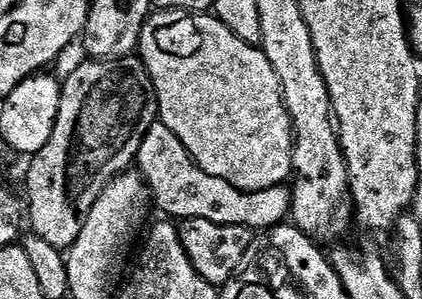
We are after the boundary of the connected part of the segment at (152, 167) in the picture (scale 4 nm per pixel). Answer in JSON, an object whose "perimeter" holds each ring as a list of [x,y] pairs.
{"perimeter":[[[164,127],[150,129],[145,136],[145,144],[137,152],[135,165],[149,187],[156,208],[158,205],[163,212],[170,213],[170,215],[165,214],[170,218],[177,217],[173,219],[217,217],[217,209],[225,209],[225,205],[233,205],[233,201],[229,201],[229,197],[233,197],[236,189],[237,197],[245,194],[244,189],[238,189],[236,185],[227,183],[202,169],[185,149],[185,145],[180,139],[170,129]]]}

